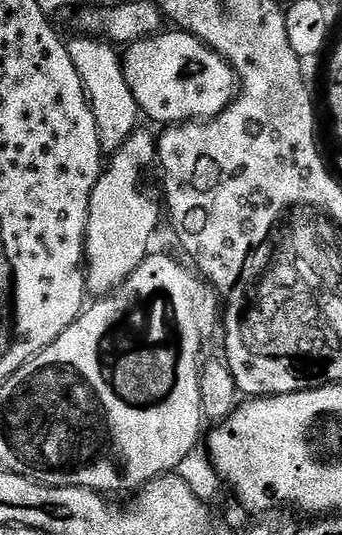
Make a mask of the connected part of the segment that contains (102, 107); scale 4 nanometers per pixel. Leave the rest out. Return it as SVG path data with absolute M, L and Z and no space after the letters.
M84 35L74 38L74 41L68 42L71 63L75 63L75 71L79 71L85 96L93 108L102 150L112 155L119 147L123 147L126 139L139 128L139 110L135 103L135 95L131 95L131 87L127 87L127 79L123 75L122 54L110 42Z

